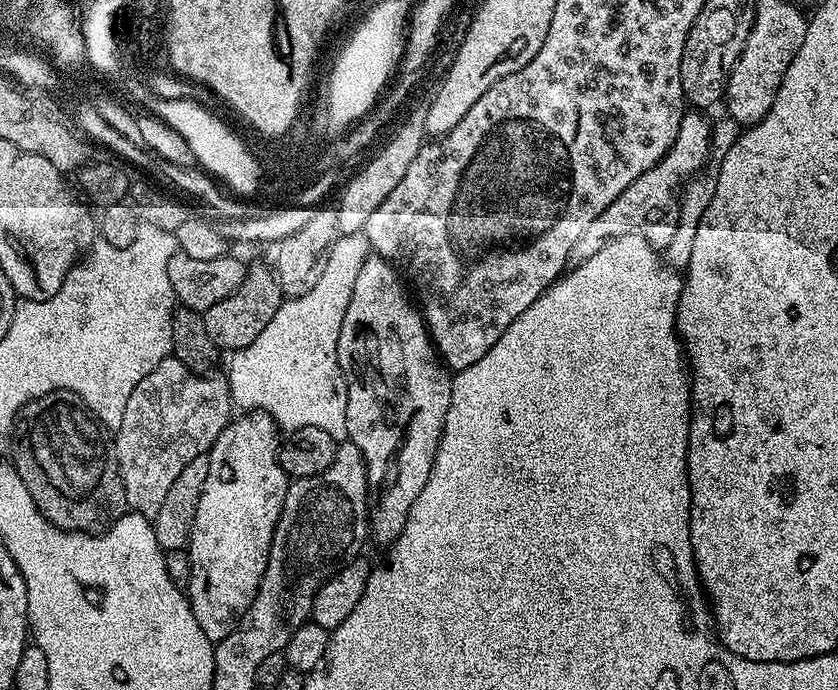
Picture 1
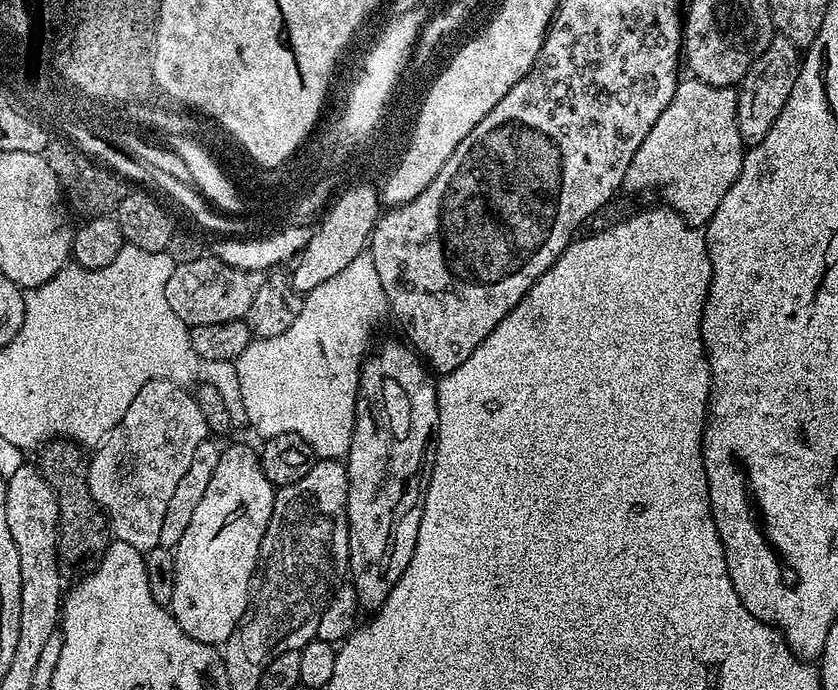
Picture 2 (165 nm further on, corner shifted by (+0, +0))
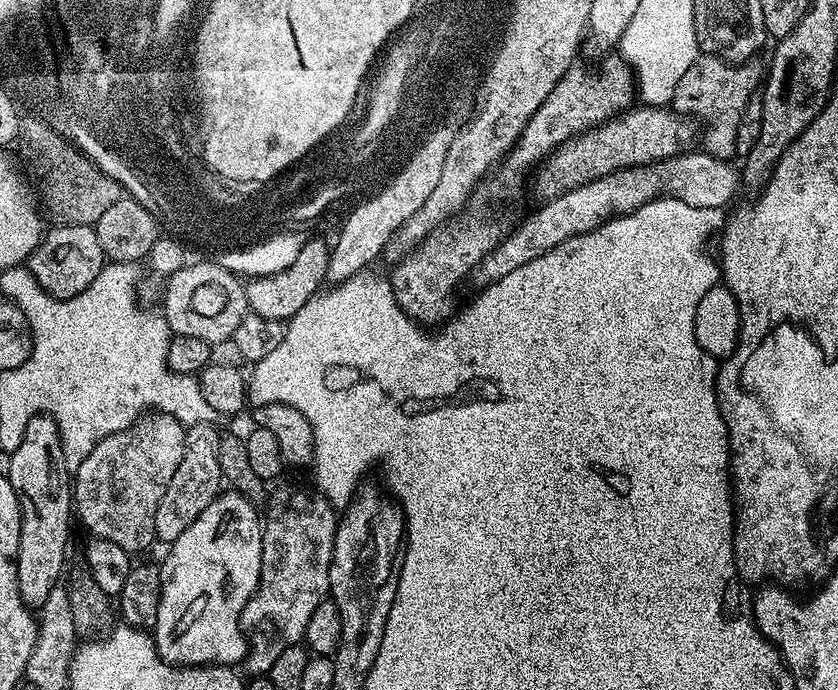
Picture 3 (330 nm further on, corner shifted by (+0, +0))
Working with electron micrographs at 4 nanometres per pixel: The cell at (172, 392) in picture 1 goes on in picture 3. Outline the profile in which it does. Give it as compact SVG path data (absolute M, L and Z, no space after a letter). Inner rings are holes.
M146 414L125 432L110 434L102 438L98 446L87 449L86 462L77 464L74 469L74 512L95 539L114 542L114 546L122 546L122 550L129 554L136 554L154 544L154 514L158 514L158 502L162 502L162 494L166 494L174 470L178 470L182 462L185 431L185 425L179 424L173 416Z

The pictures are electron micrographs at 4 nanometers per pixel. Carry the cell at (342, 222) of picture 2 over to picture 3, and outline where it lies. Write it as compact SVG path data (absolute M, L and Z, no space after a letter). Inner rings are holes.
M310 239L298 251L298 258L286 270L276 275L257 275L249 279L244 289L249 313L261 320L273 322L287 322L294 314L298 314L298 310L302 310L302 306L306 306L306 302L310 302L312 297L325 287L328 280L330 248L324 243L323 239Z

